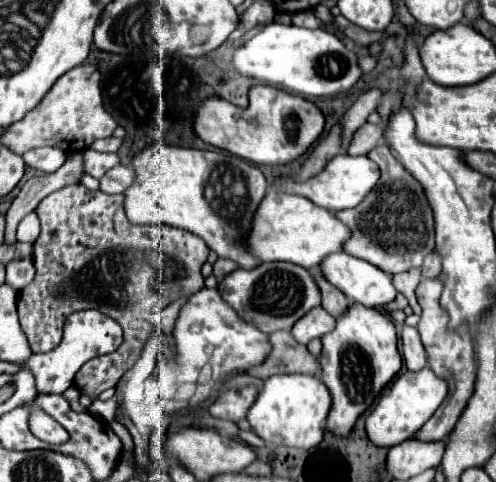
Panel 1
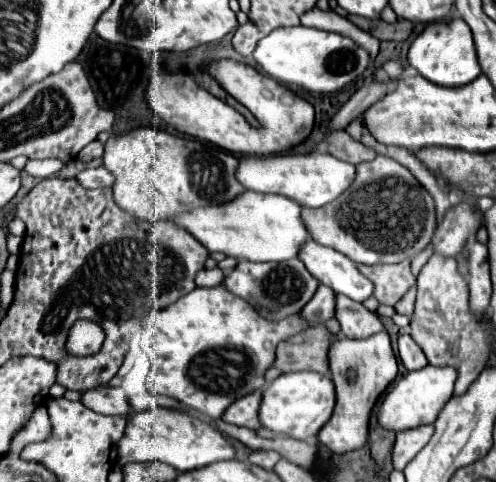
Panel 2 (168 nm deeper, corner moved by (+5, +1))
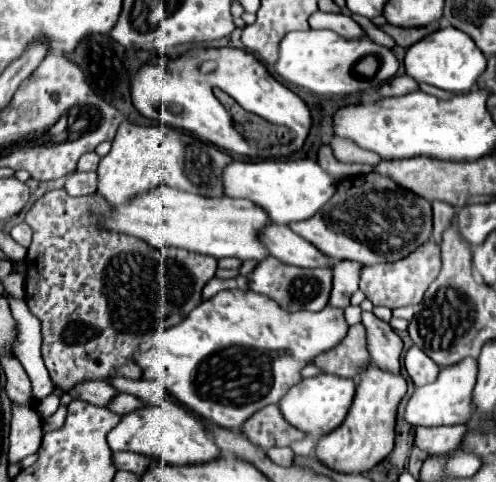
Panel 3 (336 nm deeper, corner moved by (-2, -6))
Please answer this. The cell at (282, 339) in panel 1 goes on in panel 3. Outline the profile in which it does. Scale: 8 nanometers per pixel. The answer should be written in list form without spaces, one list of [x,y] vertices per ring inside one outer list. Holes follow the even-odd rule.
[[[363,324],[351,326],[345,340],[339,346],[331,348],[329,352],[317,356],[313,364],[327,374],[335,374],[343,378],[355,378],[359,372],[363,372],[363,368],[371,364],[367,352],[367,334]]]

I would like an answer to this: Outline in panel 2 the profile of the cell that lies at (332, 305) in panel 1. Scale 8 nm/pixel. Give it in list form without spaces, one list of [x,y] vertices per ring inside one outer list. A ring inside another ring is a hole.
[[[336,295],[336,319],[346,337],[370,337],[382,331],[382,323],[376,313],[368,311],[362,303],[356,303],[344,295]]]

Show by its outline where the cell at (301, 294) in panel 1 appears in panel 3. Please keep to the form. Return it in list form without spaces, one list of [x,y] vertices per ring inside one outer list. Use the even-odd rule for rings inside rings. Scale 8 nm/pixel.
[[[269,256],[267,260],[261,260],[259,266],[253,270],[253,274],[249,276],[249,288],[269,296],[283,310],[289,310],[289,312],[313,310],[315,312],[327,306],[329,294],[331,294],[331,280],[333,280],[331,268],[297,268],[297,266],[287,266],[275,260],[273,256]]]

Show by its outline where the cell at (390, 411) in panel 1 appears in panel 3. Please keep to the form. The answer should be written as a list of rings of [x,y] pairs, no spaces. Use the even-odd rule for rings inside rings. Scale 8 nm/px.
[[[463,358],[455,366],[441,368],[439,378],[433,384],[427,384],[415,390],[415,394],[407,402],[405,420],[415,426],[463,424],[463,420],[471,416],[471,388],[475,388],[475,372],[477,372],[475,358]]]

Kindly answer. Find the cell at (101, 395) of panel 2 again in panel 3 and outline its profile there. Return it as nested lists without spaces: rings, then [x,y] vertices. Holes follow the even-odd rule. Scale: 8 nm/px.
[[[87,380],[83,384],[77,384],[75,388],[71,388],[71,398],[79,398],[83,402],[89,402],[89,404],[95,404],[95,406],[105,406],[115,394],[117,390],[111,388],[109,384],[105,384],[103,380]]]

